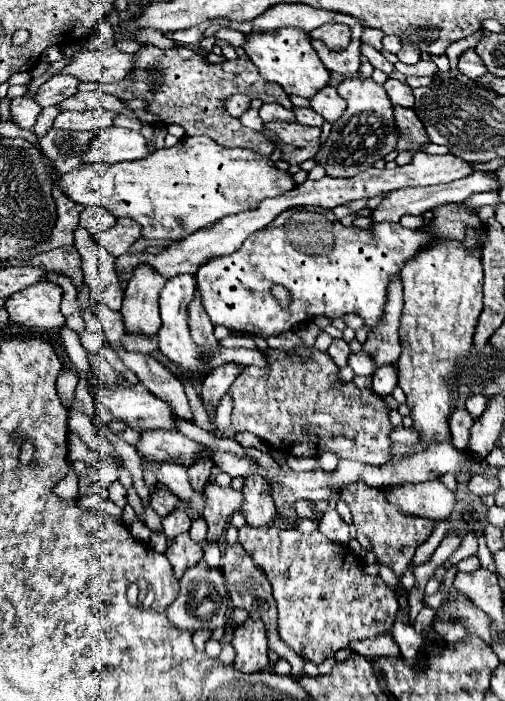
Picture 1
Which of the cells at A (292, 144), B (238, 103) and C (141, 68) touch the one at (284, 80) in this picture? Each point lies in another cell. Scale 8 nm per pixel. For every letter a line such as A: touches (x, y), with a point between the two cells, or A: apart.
A: apart
B: apart
C: touches (264, 77)

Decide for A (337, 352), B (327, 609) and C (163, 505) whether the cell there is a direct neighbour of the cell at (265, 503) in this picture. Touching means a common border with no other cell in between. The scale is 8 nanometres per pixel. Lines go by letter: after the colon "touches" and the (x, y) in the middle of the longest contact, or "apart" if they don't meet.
A: apart
B: touches (259, 525)
C: apart

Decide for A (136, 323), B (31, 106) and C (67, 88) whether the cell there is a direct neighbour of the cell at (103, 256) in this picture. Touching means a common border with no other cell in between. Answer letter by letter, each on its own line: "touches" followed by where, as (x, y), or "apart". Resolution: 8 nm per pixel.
A: touches (121, 301)
B: apart
C: apart

